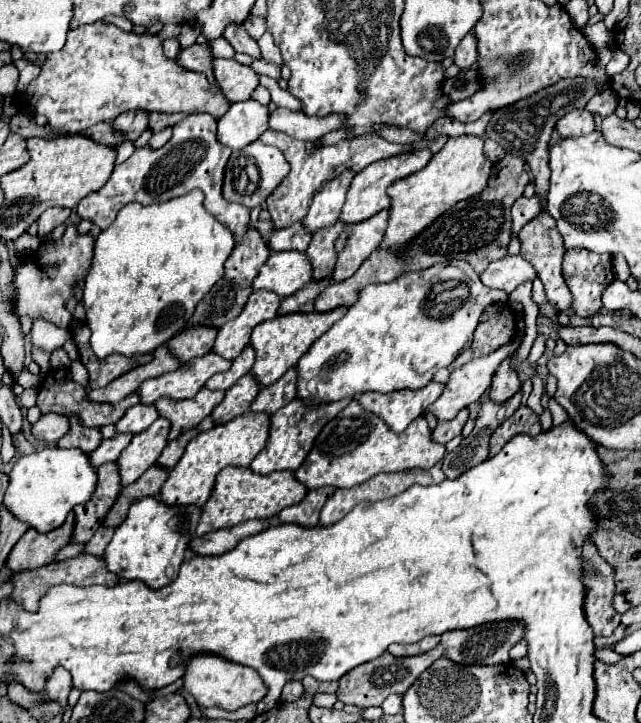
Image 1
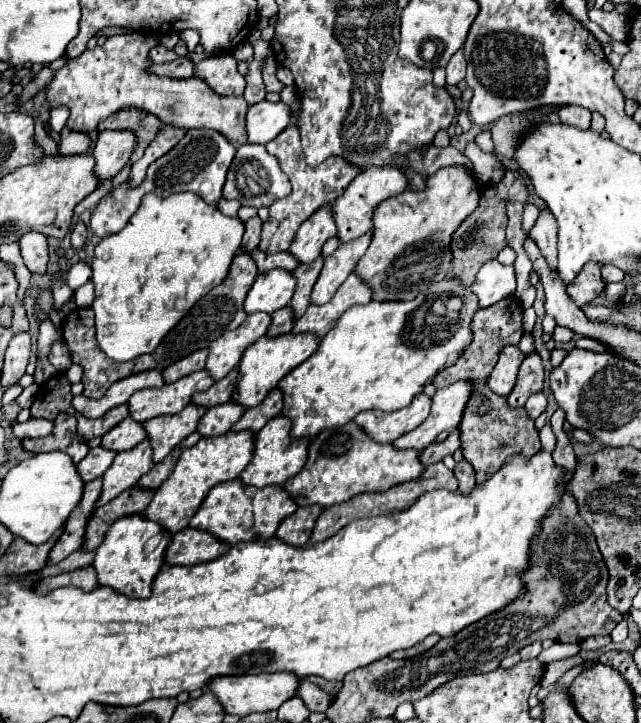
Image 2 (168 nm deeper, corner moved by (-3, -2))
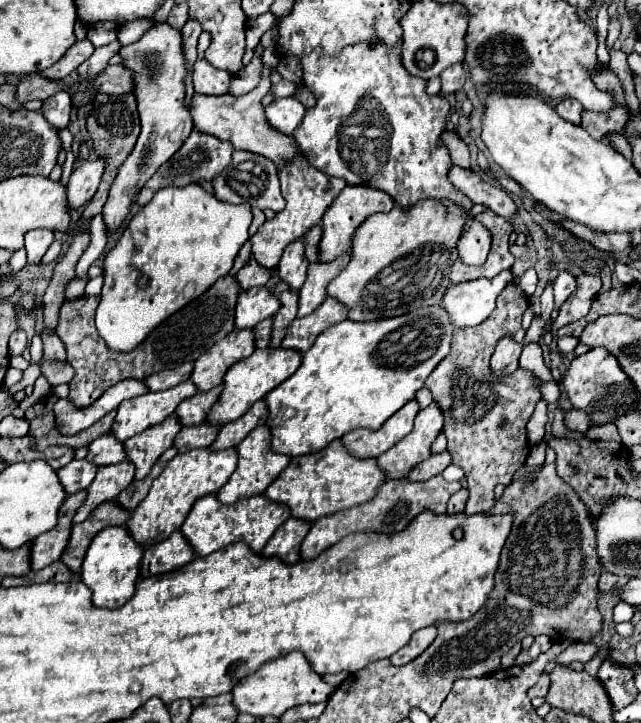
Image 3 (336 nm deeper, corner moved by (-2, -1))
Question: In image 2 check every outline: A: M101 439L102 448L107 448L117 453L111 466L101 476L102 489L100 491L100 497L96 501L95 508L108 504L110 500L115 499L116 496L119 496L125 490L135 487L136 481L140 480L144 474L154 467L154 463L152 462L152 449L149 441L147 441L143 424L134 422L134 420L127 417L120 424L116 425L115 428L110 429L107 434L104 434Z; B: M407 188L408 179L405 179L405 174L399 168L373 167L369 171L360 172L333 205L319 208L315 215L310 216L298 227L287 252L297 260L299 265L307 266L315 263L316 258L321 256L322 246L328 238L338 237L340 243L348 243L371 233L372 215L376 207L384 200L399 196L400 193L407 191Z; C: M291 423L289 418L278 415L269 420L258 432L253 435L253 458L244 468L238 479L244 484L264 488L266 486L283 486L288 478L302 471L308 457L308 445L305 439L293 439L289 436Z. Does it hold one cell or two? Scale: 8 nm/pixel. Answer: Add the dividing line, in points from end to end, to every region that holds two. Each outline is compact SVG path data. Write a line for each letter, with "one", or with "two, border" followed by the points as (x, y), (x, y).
A: two, border (146, 439), (142, 439), (130, 449), (117, 453)
B: two, border (331, 205), (330, 209), (336, 228), (336, 236)
C: one

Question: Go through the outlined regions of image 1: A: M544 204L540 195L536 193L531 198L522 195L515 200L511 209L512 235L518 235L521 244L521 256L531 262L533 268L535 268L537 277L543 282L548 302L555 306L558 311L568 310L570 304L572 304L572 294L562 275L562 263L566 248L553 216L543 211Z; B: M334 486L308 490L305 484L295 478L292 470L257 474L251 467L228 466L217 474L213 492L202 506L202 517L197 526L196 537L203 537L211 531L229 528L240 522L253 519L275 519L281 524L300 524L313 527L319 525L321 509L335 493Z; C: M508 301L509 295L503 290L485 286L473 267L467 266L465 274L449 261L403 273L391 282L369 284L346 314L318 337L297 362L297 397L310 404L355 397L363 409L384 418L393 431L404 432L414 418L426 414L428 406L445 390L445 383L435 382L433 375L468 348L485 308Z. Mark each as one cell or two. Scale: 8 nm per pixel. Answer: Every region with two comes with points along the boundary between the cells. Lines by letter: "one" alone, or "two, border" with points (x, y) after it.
A: two, border (542, 211), (535, 215), (518, 234)
B: two, border (308, 490), (299, 501), (286, 506), (275, 518)
C: two, border (431, 378), (418, 388), (401, 388), (387, 393), (366, 390), (354, 396)

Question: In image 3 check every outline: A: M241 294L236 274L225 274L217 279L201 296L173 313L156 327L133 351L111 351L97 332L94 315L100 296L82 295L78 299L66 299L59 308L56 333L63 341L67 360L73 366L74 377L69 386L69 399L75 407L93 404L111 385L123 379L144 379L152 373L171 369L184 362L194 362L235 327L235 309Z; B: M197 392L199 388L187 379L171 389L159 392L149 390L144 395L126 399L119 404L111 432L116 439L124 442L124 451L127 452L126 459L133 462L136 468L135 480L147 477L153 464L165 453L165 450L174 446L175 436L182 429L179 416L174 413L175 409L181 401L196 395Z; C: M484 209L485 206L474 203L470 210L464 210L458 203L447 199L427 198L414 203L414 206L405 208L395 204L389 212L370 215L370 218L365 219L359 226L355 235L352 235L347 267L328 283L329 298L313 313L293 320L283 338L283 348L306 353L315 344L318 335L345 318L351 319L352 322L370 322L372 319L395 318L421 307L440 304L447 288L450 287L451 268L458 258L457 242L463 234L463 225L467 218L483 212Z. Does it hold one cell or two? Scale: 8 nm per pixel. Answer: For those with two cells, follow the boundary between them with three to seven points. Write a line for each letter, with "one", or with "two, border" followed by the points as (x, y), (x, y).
A: one
B: two, border (173, 413), (169, 414), (162, 421), (131, 435), (124, 442)
C: two, border (329, 297), (333, 297), (347, 310), (348, 317)

